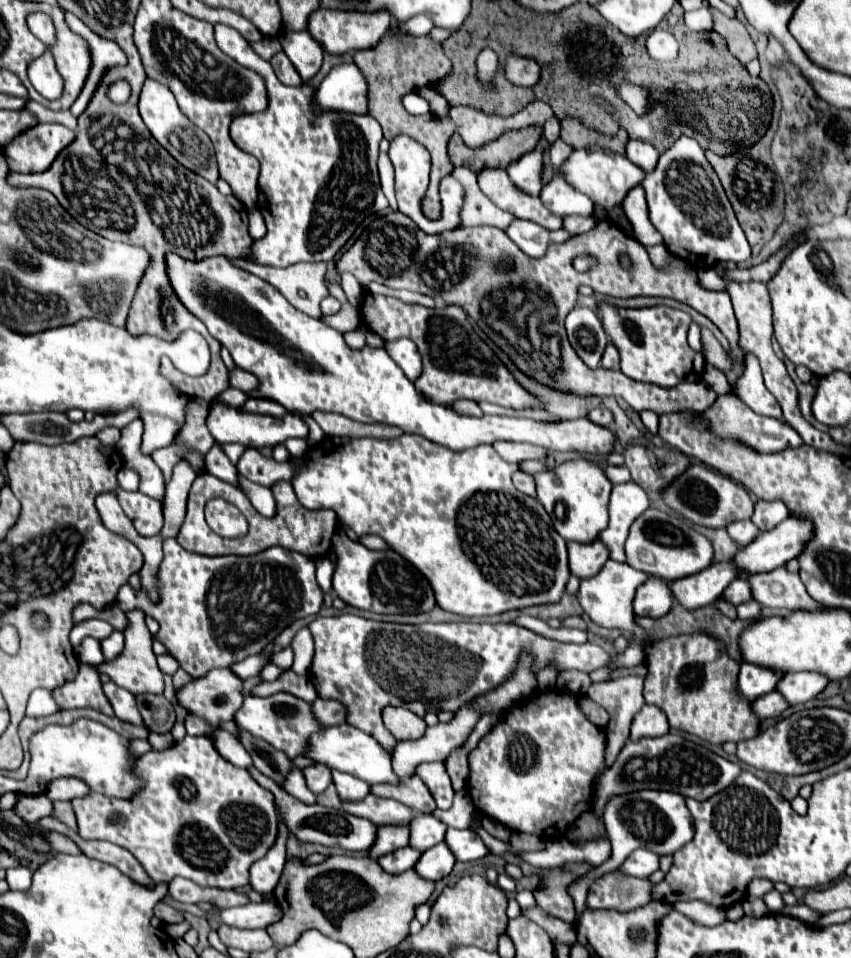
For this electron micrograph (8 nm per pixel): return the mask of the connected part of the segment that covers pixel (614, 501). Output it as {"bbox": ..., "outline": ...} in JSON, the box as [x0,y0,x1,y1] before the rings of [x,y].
{"bbox":[599,481,649,561],"outline":[[[627,481],[613,487],[609,503],[609,527],[599,533],[599,541],[607,545],[611,559],[625,561],[623,543],[627,539],[629,525],[647,507],[649,507],[649,497],[637,483]]]}

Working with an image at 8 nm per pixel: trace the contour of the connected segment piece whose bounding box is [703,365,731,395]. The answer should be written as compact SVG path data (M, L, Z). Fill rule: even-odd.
M705 365L703 381L707 381L717 395L723 395L725 391L731 391L731 385L729 385L727 377L725 377L719 369L715 369L715 367L711 367L711 365Z

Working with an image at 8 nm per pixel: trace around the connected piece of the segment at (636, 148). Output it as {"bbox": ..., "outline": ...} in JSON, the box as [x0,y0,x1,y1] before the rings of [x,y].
{"bbox":[627,141,659,173],"outline":[[[629,141],[627,143],[627,157],[629,161],[633,161],[637,167],[641,167],[645,173],[651,173],[657,167],[657,159],[659,159],[659,151],[645,141]]]}

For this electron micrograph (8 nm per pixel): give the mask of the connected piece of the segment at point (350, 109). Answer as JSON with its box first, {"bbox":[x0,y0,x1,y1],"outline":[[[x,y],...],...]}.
{"bbox":[311,63,367,117],"outline":[[[355,63],[333,67],[323,79],[311,101],[313,113],[319,117],[327,111],[365,115],[367,113],[367,83]]]}

